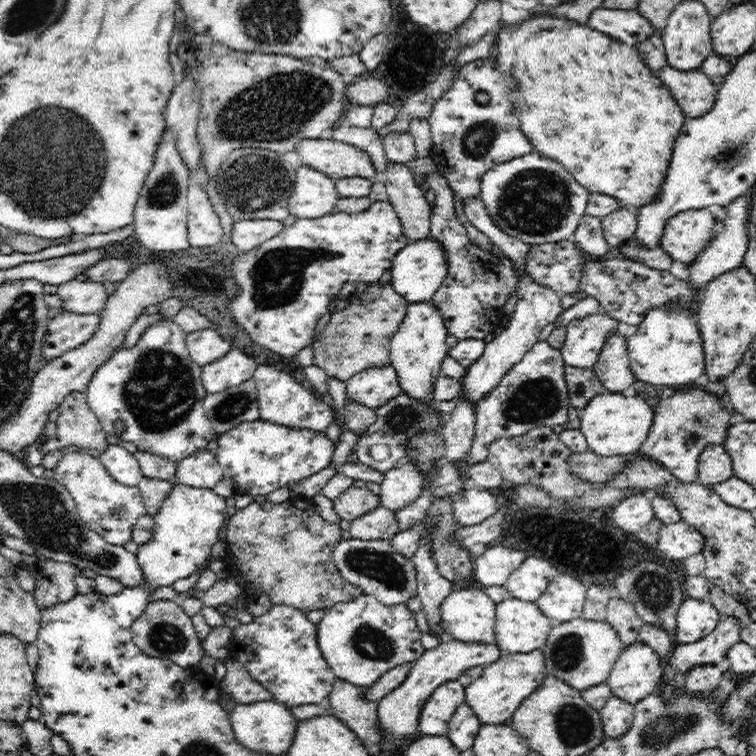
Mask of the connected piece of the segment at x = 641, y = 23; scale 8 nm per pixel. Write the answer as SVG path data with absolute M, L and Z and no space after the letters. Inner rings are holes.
M604 7L596 8L586 25L634 47L650 38L655 30L652 23L637 10L610 10Z

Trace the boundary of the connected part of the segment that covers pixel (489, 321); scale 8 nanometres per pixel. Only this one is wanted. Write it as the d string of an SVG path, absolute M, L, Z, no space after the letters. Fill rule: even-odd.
M434 172L428 176L426 182L436 194L434 208L431 209L430 238L444 245L446 263L448 263L448 274L431 302L435 304L437 310L441 311L444 325L450 336L456 336L459 340L486 339L486 336L494 330L496 322L502 318L506 300L516 294L517 284L521 278L517 276L509 258L503 256L500 259L472 244L464 224L455 216L455 193L450 189L442 174Z

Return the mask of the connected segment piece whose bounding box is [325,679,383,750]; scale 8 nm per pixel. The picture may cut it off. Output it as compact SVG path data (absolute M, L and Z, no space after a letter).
M337 679L325 705L329 714L345 722L352 732L363 742L379 746L383 750L382 731L380 731L378 704L367 700L368 687L360 687Z

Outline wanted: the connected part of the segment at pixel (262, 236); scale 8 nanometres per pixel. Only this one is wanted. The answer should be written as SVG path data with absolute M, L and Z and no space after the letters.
M237 220L234 222L234 229L231 242L236 245L240 252L254 250L264 242L275 238L285 230L285 225L279 220Z

